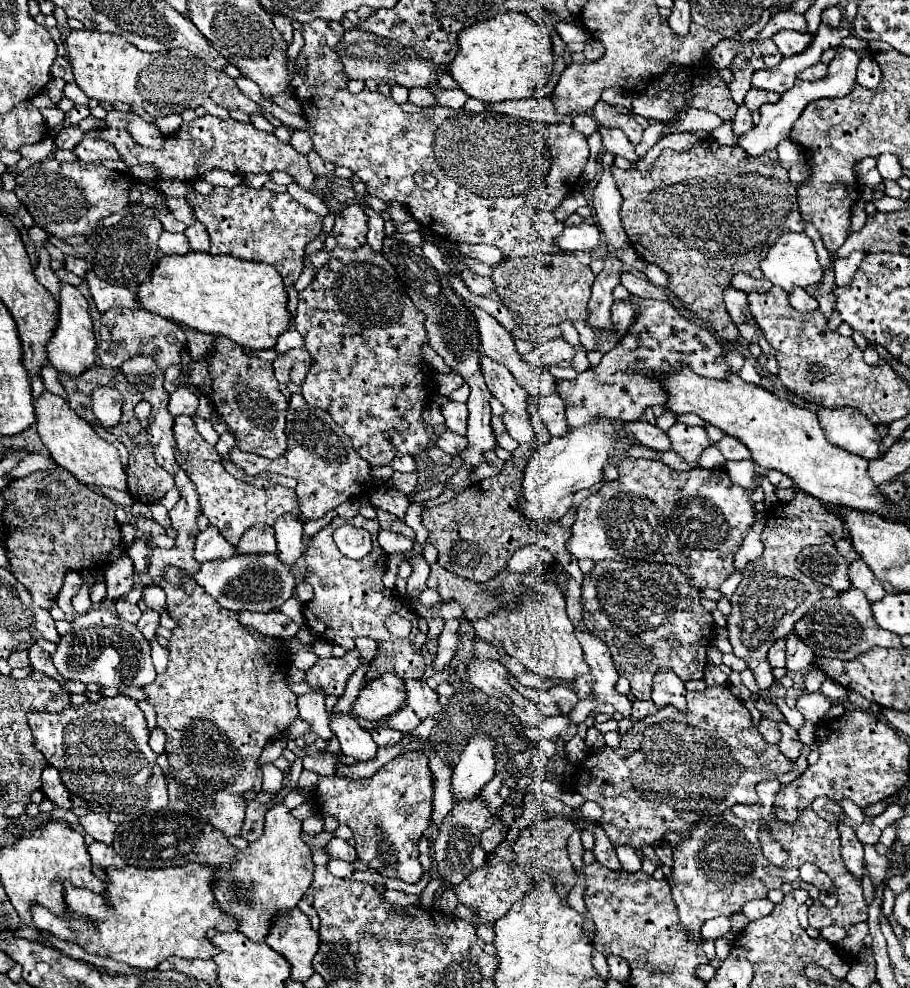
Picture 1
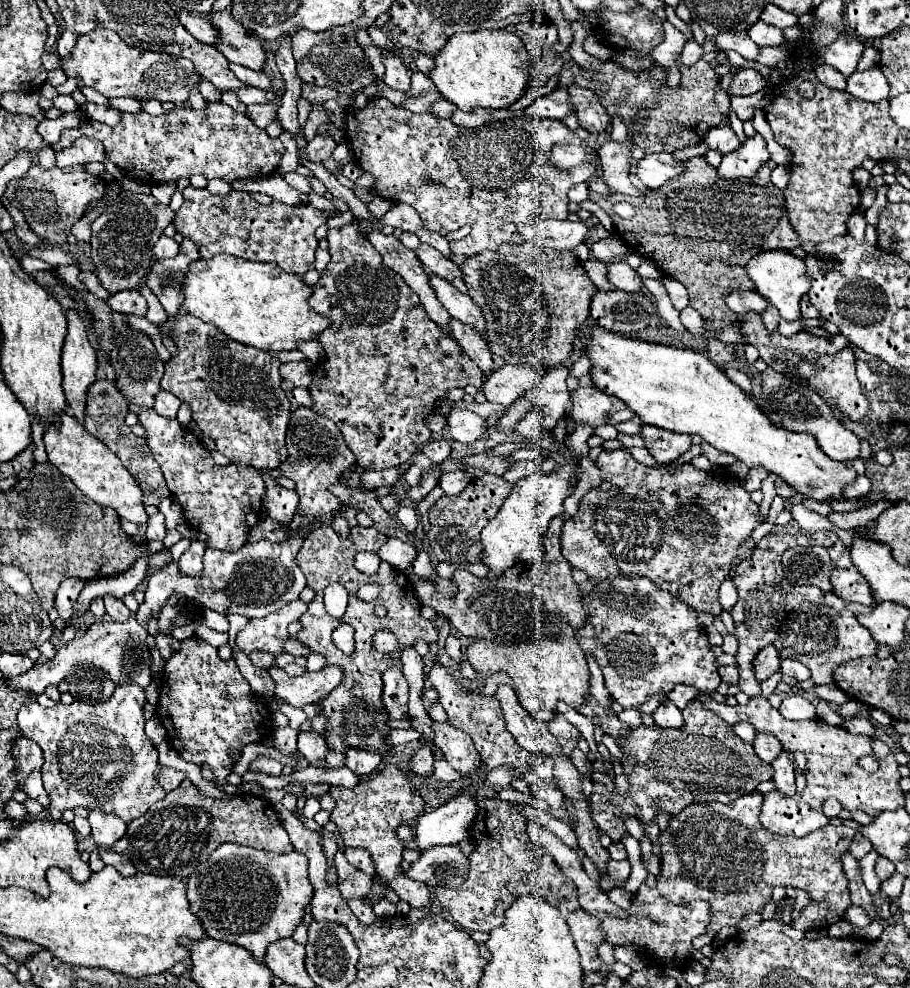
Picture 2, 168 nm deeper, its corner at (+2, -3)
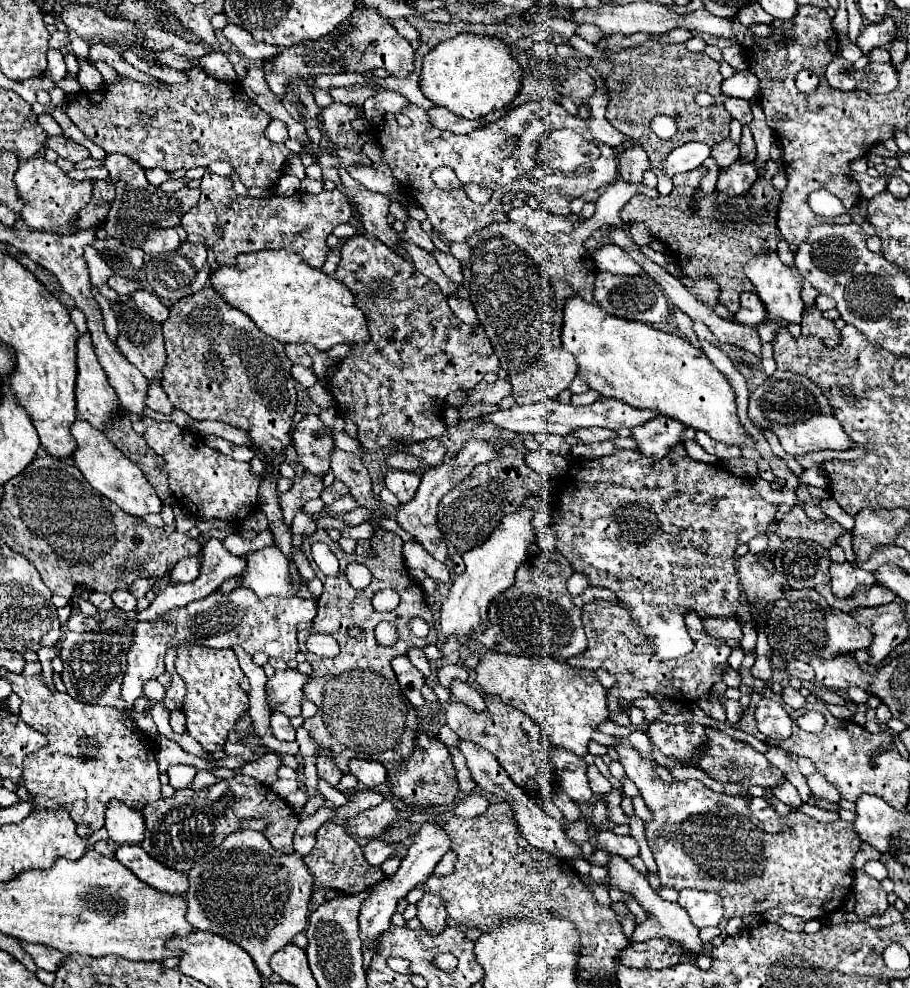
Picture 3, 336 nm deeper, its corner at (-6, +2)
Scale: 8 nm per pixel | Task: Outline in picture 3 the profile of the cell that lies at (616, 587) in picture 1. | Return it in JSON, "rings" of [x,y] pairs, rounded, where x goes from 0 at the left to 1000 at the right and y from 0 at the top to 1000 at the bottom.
{"rings":[[[658,606],[641,612],[641,635],[645,639],[645,657],[638,663],[643,667],[641,675],[652,679],[665,677],[676,683],[676,693],[667,701],[667,714],[671,720],[685,720],[680,718],[678,707],[687,707],[689,712],[693,712],[702,705],[713,705],[718,701],[737,705],[746,712],[759,712],[768,705],[775,705],[781,695],[792,689],[803,655],[795,647],[784,647],[773,637],[770,624],[766,624],[766,620],[762,618],[753,622],[753,633],[757,645],[764,651],[762,659],[755,661],[753,667],[744,665],[737,669],[724,669],[718,663],[718,649],[704,641],[704,635],[696,629],[691,616],[687,616],[682,608],[669,610]]]}

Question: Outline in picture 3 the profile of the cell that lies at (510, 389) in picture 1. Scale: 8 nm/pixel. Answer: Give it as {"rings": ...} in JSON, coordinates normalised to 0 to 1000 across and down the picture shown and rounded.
{"rings":[[[493,301],[491,307],[493,307],[493,311],[498,313],[498,317],[500,317],[507,325],[511,325],[513,329],[526,329],[524,317],[522,317],[522,313],[520,313],[520,309],[518,309],[515,303],[509,303],[509,301]]]}

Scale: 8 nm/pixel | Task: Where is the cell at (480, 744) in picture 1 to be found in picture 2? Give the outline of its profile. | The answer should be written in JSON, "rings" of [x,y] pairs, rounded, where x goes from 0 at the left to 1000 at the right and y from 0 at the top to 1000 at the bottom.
{"rings":[[[515,802],[496,808],[485,818],[458,828],[456,856],[467,862],[476,856],[504,854],[515,848],[515,832],[520,832],[520,820],[524,818],[522,806]]]}

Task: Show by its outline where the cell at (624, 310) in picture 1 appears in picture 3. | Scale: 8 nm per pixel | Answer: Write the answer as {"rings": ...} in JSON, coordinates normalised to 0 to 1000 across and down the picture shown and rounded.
{"rings":[[[656,276],[652,299],[656,309],[660,309],[660,313],[691,325],[704,325],[704,327],[718,329],[729,325],[735,317],[735,307],[726,290],[713,280],[685,280],[685,278],[671,278],[671,276]]]}

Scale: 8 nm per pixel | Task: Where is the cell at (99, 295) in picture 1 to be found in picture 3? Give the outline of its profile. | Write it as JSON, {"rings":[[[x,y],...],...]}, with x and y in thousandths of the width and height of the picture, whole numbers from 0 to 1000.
{"rings":[[[151,293],[144,297],[144,303],[148,305],[148,309],[162,317],[166,323],[179,327],[184,321],[186,321],[186,313],[175,305],[175,301],[166,295],[159,295],[159,293]]]}

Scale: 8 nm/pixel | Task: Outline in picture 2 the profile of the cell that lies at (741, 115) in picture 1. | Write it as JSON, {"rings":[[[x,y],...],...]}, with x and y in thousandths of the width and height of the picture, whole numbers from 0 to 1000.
{"rings":[[[788,128],[784,132],[779,132],[779,136],[773,142],[777,146],[779,152],[788,152],[790,156],[801,156],[805,152],[812,150],[812,140],[808,138],[808,134],[801,128]]]}

